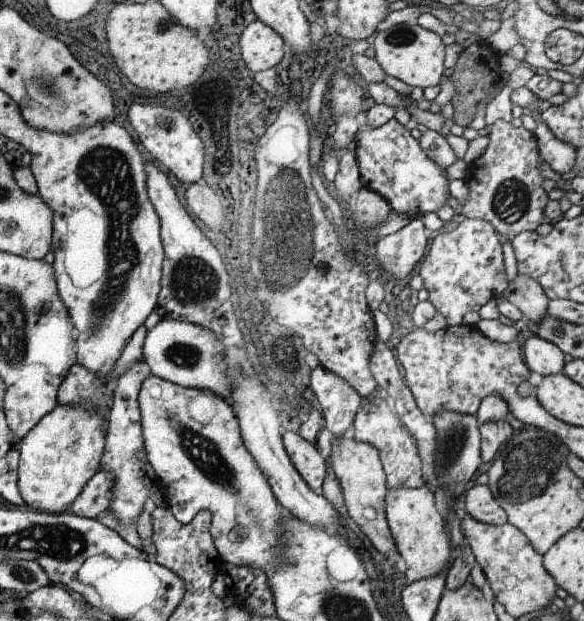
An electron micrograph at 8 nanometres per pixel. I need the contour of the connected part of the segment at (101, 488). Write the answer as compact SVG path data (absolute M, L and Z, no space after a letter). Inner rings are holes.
M100 468L93 479L85 485L80 497L71 505L70 512L85 518L100 515L113 501L114 483L115 477L107 469Z

